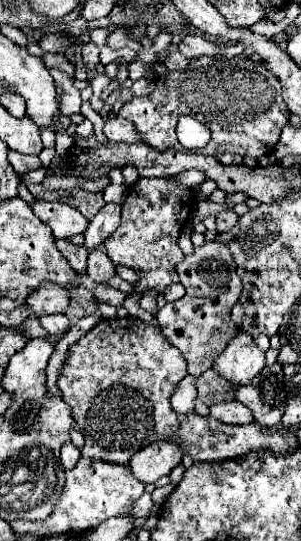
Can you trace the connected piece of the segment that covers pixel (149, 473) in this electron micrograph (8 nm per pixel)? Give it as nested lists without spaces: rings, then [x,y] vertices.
[[[152,443],[130,459],[130,469],[142,483],[154,483],[156,479],[168,475],[182,461],[182,455],[182,447],[176,443]]]

